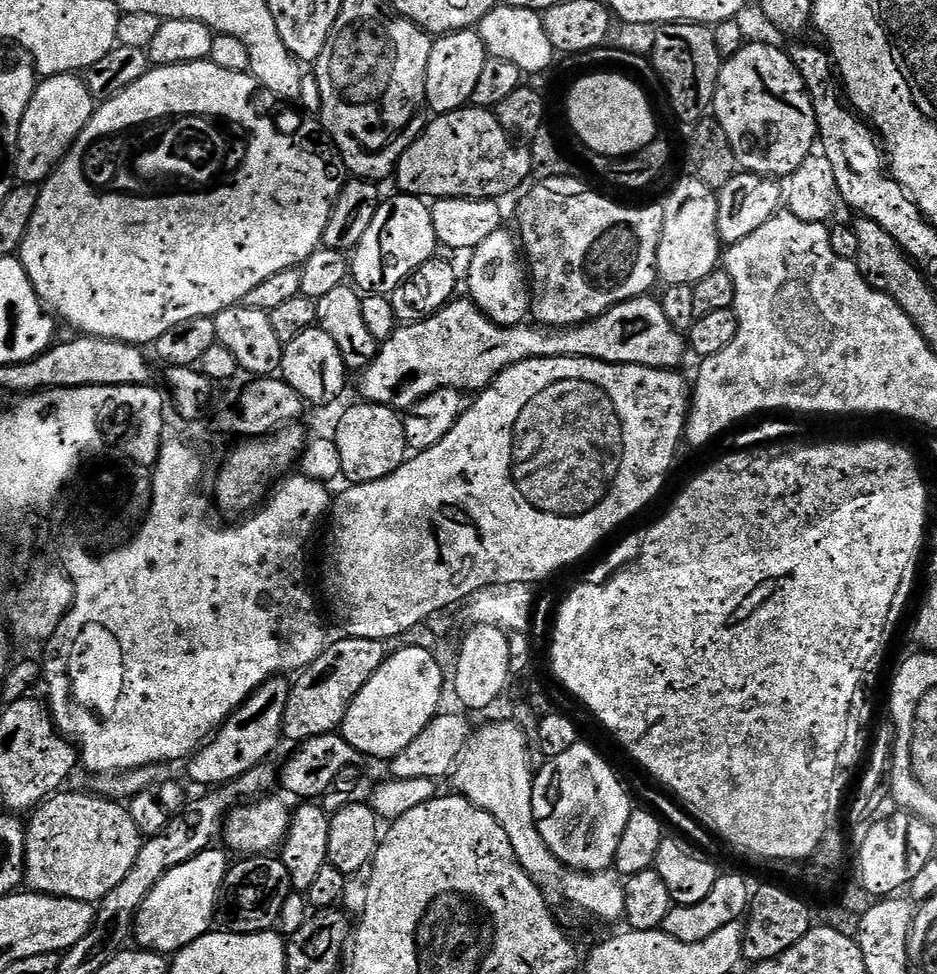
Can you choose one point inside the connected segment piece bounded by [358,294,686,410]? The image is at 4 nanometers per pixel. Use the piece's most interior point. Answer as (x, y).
(459, 346)

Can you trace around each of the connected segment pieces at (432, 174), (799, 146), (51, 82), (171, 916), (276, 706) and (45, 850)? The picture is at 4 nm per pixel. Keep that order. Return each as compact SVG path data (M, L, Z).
M465 106L437 115L424 125L424 132L402 154L396 164L394 181L405 196L418 196L432 200L462 198L469 196L472 200L500 198L503 192L516 188L524 179L531 177L531 150L528 146L519 148L506 130L498 122L495 111L475 106Z
M745 43L738 54L721 63L711 111L726 130L726 138L730 138L730 146L734 146L736 163L745 172L755 172L761 178L787 178L802 166L802 162L806 162L808 156L813 155L818 133L812 95L806 90L791 55L772 44Z
M65 74L41 79L22 118L14 157L15 179L20 184L43 185L60 165L64 155L72 149L72 143L78 138L86 122L90 122L93 111L92 95L79 75Z
M223 847L202 850L190 862L174 866L146 894L136 912L134 944L137 949L161 954L175 954L210 931L216 914L218 890L230 867L229 853Z
M272 676L254 690L216 729L214 735L187 761L188 776L204 786L228 786L246 770L265 763L268 756L282 744L284 715L290 684L284 676Z
M68 791L49 796L31 813L32 821L27 821L24 884L43 896L99 902L134 866L142 833L123 803L87 791Z

